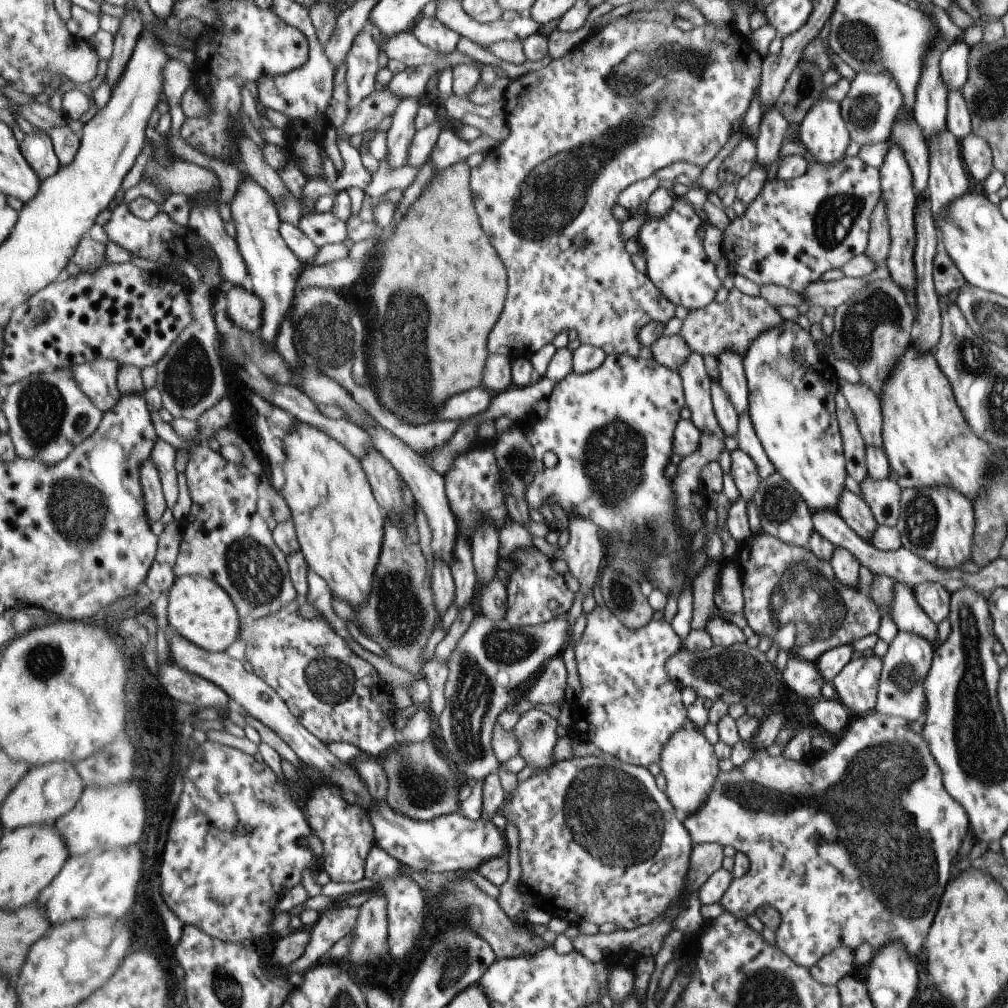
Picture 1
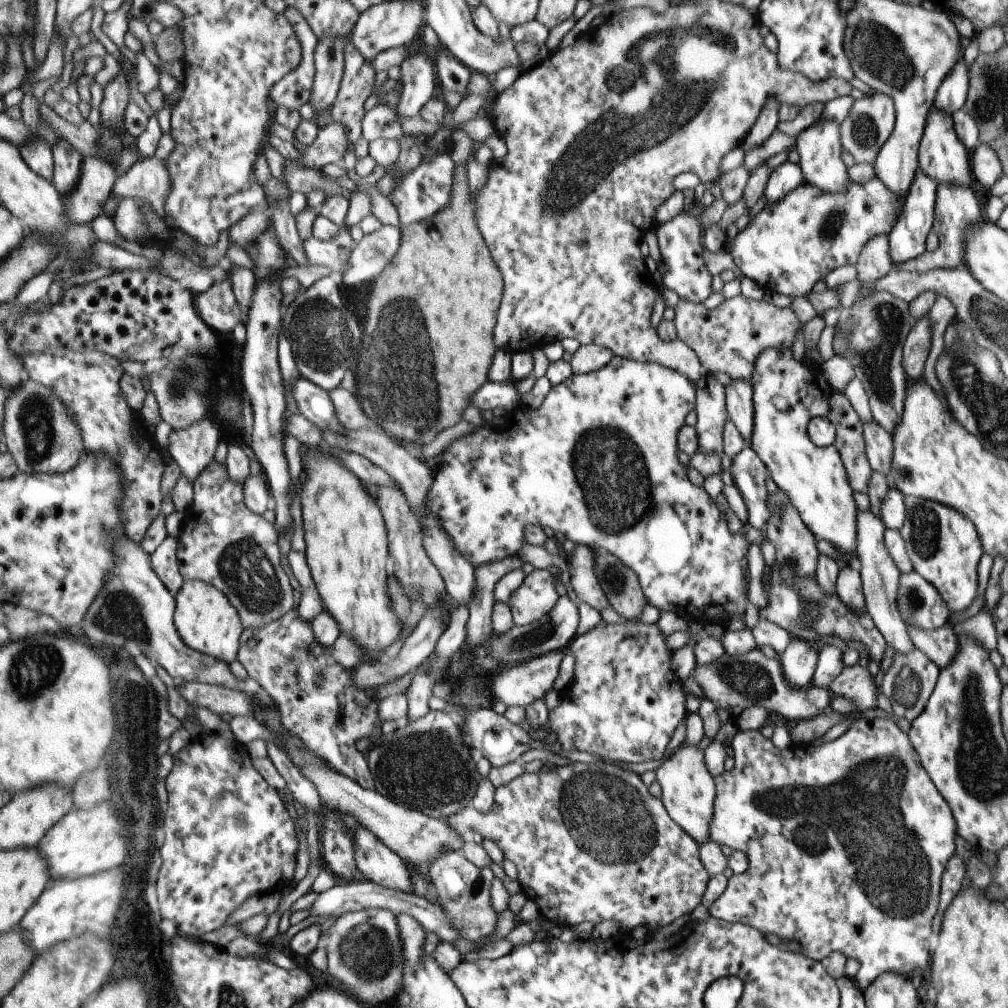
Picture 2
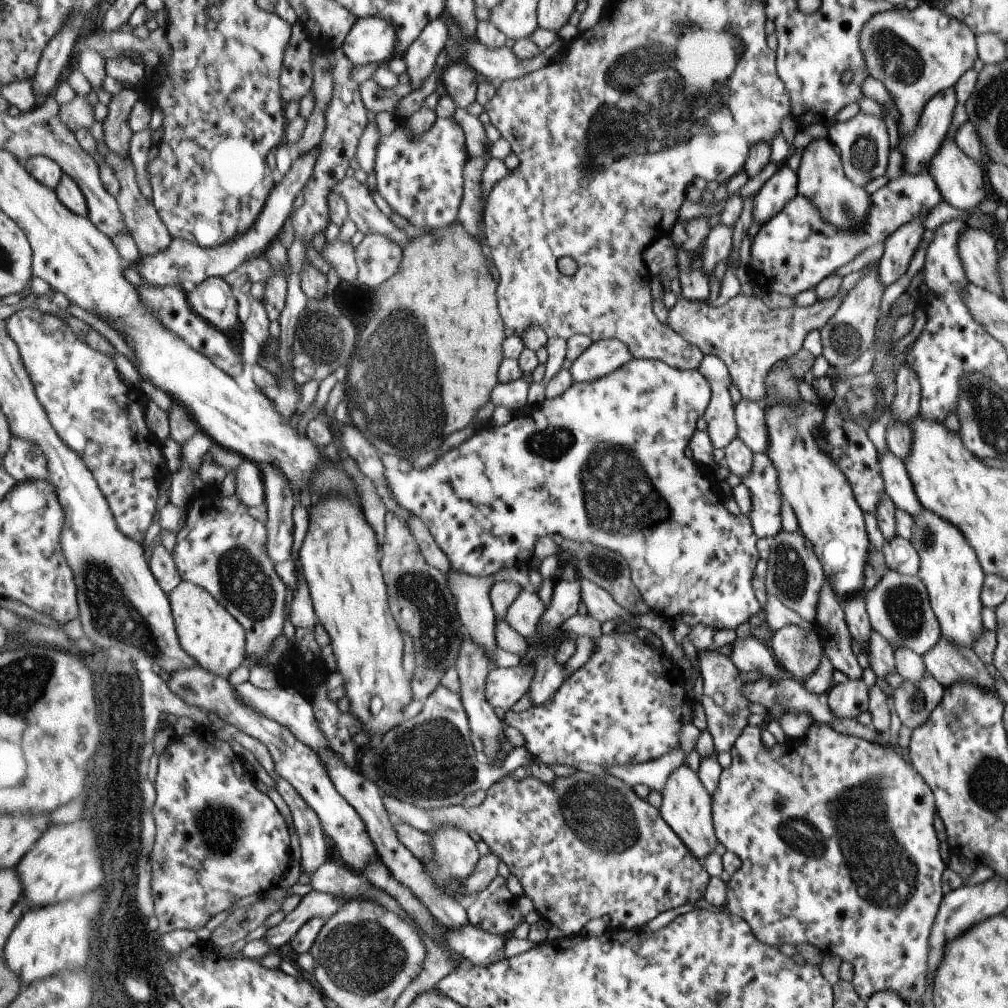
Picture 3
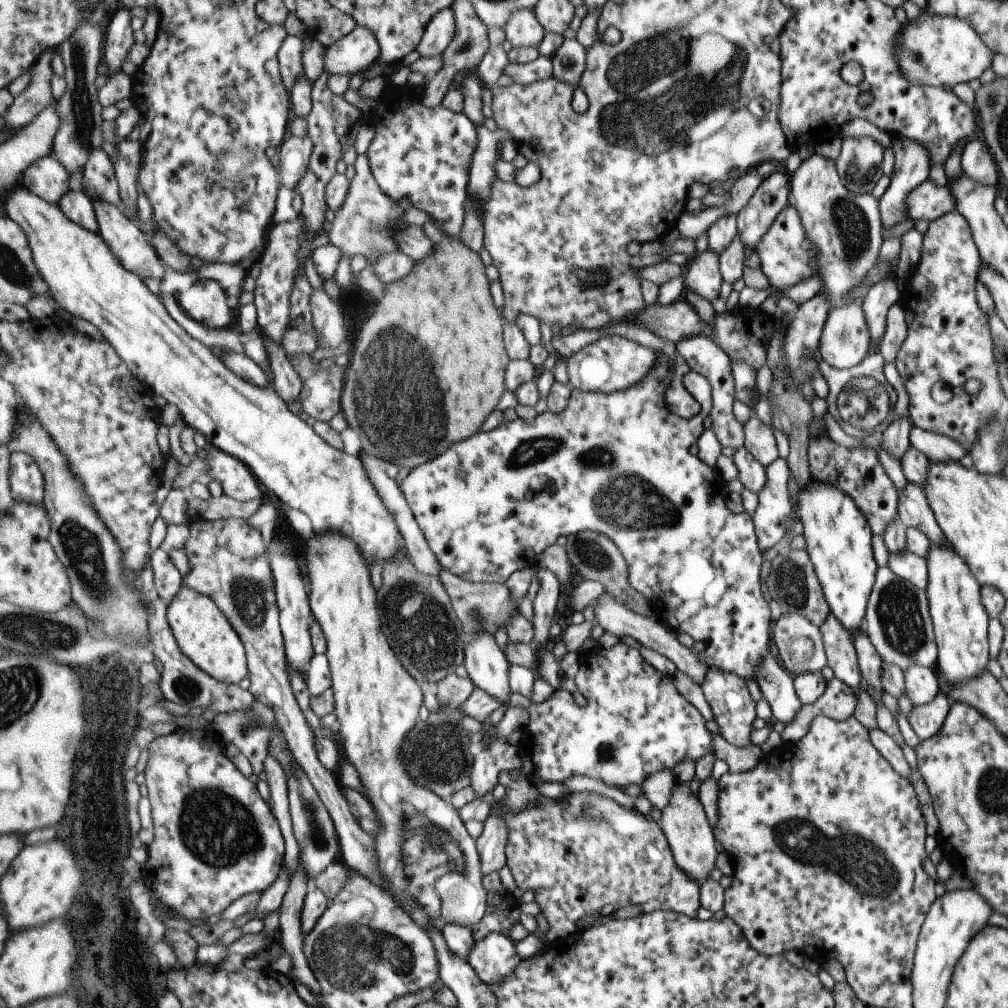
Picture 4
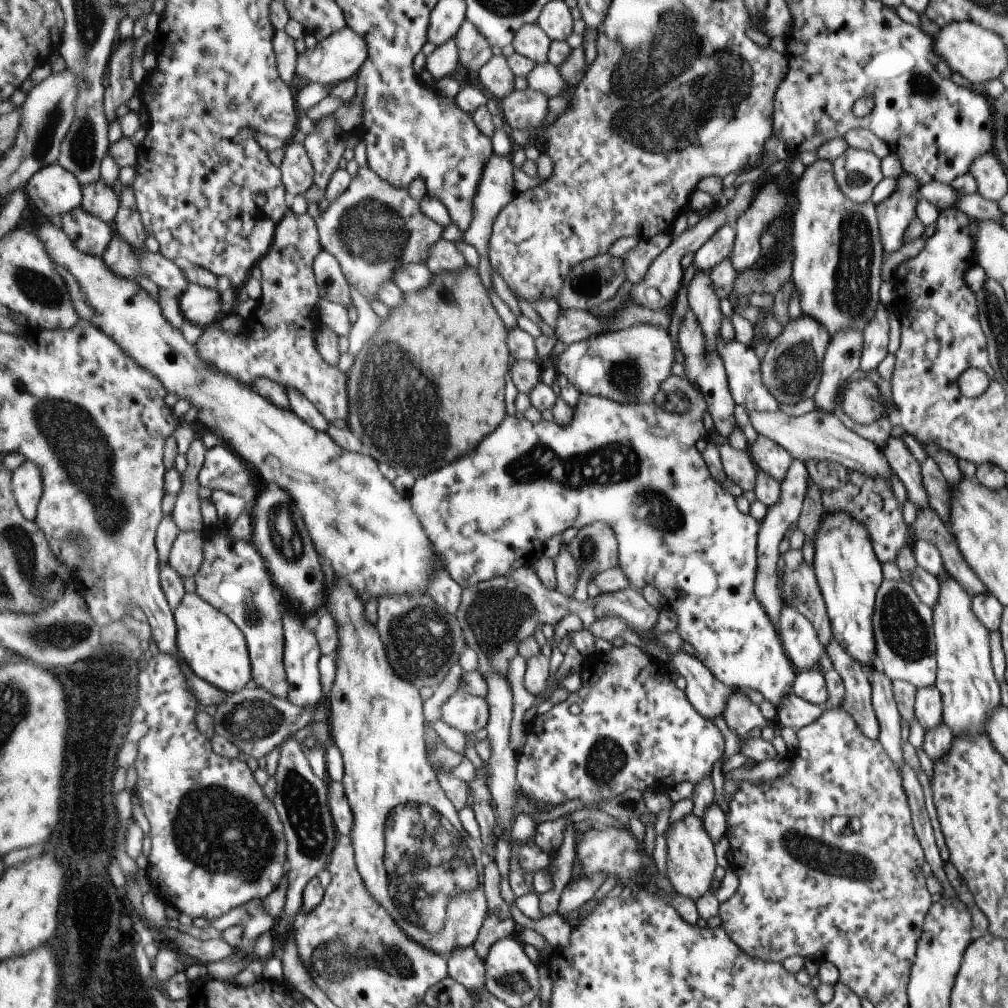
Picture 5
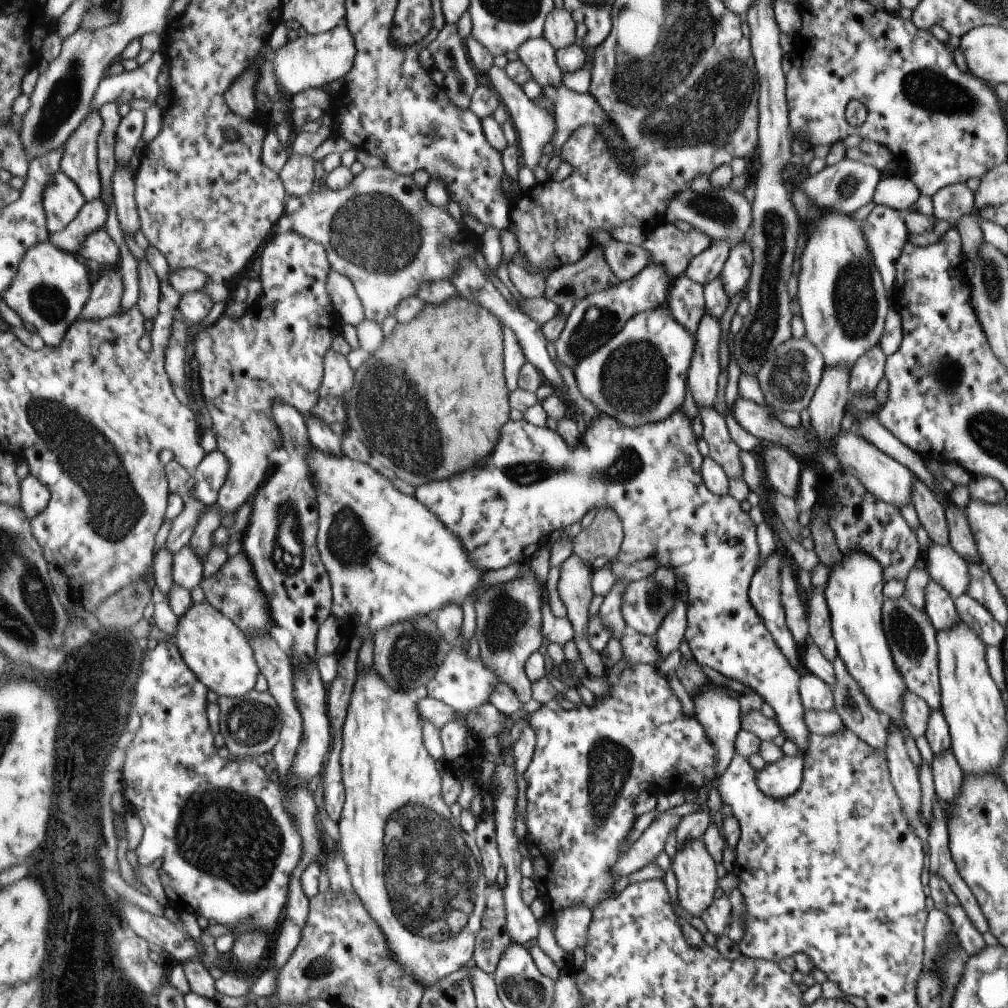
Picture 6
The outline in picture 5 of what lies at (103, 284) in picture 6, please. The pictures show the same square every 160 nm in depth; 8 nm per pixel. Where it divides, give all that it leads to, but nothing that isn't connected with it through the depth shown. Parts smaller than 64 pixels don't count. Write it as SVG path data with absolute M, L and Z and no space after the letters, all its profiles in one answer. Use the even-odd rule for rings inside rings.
M119 232L111 239L103 257L117 274L132 279L145 277L163 289L172 288L182 294L191 283L184 270L161 251L134 249Z

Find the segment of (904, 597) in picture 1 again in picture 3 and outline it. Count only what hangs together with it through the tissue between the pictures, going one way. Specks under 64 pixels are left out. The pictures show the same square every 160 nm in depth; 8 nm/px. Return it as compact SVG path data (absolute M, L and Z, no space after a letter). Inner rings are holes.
M940 635L937 642L920 657L925 672L943 688L957 681L969 681L995 693L994 680L971 647L957 646Z

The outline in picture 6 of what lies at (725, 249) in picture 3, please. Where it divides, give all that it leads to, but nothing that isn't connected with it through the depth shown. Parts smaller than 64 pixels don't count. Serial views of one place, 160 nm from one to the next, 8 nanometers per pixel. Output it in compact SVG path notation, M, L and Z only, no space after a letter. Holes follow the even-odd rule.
M704 310L693 332L695 344L691 353L687 386L695 405L711 407L716 402L718 363L718 344L720 343L720 322L717 317Z

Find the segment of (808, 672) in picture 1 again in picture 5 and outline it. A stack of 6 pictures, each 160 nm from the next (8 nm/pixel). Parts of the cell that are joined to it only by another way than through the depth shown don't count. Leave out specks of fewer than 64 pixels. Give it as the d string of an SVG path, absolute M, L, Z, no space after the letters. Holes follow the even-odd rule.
M792 606L781 607L776 632L783 652L799 671L816 667L826 652L810 622Z

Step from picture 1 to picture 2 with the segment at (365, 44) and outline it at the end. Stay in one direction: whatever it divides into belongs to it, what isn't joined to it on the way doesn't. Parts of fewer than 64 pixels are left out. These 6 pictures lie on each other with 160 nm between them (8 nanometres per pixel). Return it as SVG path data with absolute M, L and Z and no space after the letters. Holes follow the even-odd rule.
M351 40L345 49L345 68L342 85L334 105L332 121L347 125L350 146L357 142L362 134L362 120L366 115L365 102L374 92L376 86L376 68L374 60L365 55Z

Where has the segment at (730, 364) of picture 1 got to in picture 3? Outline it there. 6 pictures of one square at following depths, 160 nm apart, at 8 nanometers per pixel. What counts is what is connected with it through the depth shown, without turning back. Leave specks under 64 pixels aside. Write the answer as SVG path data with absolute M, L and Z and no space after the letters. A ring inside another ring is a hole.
M741 397L734 404L736 436L752 453L763 453L767 446L767 429L763 409L758 401Z

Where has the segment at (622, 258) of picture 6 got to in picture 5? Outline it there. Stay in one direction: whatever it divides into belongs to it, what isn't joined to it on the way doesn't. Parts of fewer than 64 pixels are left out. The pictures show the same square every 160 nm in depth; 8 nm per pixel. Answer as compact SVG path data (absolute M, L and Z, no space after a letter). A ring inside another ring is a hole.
M671 233L640 239L636 246L622 257L626 262L626 273L631 283L636 285L643 282L651 261L671 242L671 239Z

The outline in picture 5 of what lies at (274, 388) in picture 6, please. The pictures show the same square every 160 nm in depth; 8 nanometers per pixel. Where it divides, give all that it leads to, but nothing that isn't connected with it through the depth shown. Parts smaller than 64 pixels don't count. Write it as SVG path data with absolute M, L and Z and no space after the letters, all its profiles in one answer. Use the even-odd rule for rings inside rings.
M307 211L296 215L288 212L285 218L278 224L274 244L269 252L259 262L262 272L261 287L263 300L257 308L254 317L244 321L245 328L235 334L224 332L219 324L213 324L204 328L204 332L196 342L198 351L211 366L217 370L237 377L240 381L254 386L257 377L269 377L275 379L285 388L295 387L306 394L309 400L321 411L329 423L337 420L346 420L350 413L349 378L346 373L338 370L336 366L326 361L317 347L314 332L319 326L317 307L319 306L319 283L313 264L323 251L318 224Z

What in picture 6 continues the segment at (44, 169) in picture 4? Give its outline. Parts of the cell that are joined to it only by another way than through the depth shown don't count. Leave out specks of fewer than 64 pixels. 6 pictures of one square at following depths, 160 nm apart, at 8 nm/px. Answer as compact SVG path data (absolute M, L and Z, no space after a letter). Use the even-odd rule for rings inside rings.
M62 170L57 171L44 190L43 206L50 232L65 230L87 201L77 183Z

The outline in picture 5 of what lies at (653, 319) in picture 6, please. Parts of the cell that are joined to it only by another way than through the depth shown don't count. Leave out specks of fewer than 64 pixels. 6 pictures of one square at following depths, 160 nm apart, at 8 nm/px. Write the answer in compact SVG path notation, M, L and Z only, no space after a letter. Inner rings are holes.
M635 325L622 331L611 331L603 335L588 338L567 346L555 364L556 372L562 373L580 394L590 394L620 403L650 403L659 388L659 384L667 378L669 368L673 364L673 346L663 330L653 325Z

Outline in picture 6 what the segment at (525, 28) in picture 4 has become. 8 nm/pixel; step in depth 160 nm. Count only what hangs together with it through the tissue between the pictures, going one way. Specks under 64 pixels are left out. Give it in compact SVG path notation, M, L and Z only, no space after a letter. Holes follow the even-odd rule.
M543 37L526 40L518 48L518 56L532 70L534 80L541 86L560 85L564 81L564 71L559 66L556 48Z

